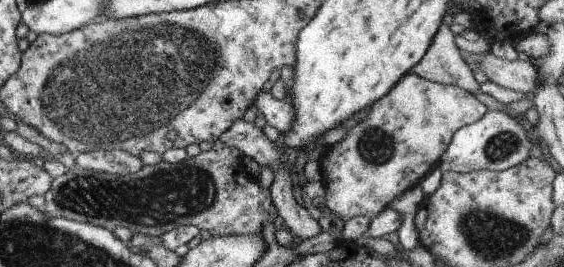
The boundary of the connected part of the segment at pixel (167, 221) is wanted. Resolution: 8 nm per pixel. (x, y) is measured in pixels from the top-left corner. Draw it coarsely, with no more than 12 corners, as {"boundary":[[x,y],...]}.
{"boundary":[[215,140],[127,175],[75,166],[47,217],[151,235],[261,233],[278,214]]}

